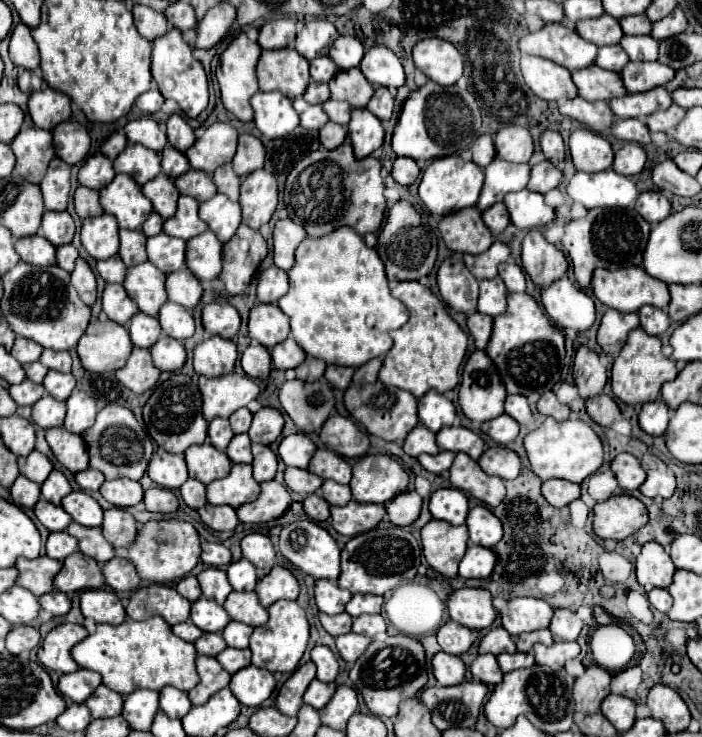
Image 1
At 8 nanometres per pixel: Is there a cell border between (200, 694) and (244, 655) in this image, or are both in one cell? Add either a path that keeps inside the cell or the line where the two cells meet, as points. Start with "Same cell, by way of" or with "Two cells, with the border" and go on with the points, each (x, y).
Two cells, with the border (216, 657), (217, 661), (219, 661), (219, 663), (223, 666), (223, 669), (225, 669), (225, 671), (227, 671), (227, 673), (230, 673), (232, 676)

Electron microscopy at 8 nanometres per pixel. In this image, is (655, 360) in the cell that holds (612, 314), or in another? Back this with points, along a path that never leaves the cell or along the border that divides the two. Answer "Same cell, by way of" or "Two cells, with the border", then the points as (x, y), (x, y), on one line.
Two cells, with the border (613, 358), (618, 356), (618, 354), (621, 352), (621, 349), (625, 346), (629, 333), (633, 331), (633, 329), (636, 329), (640, 326)

